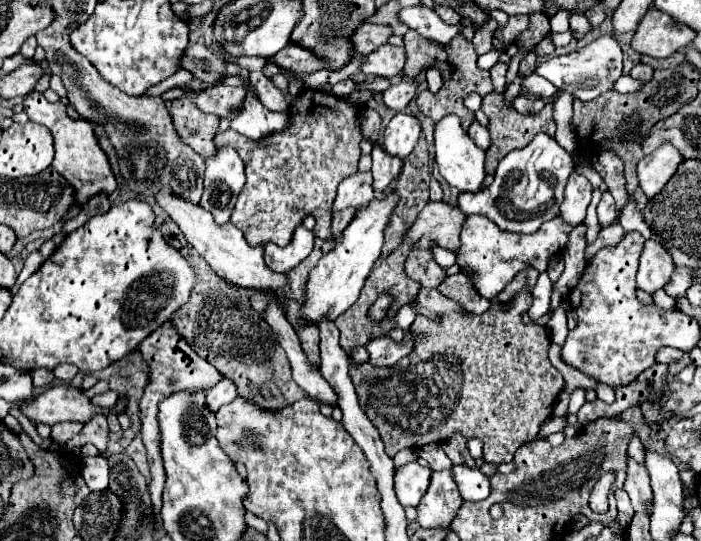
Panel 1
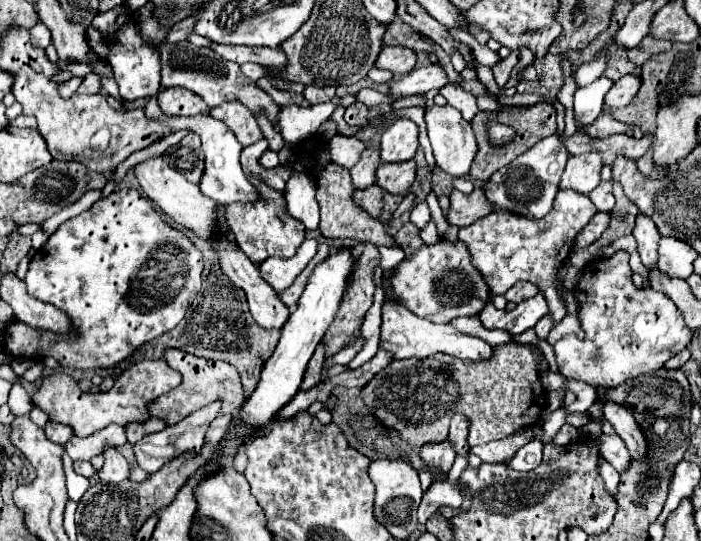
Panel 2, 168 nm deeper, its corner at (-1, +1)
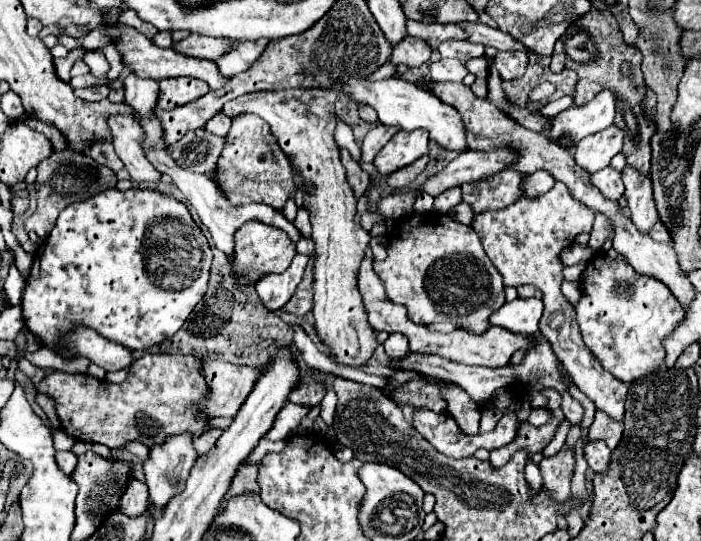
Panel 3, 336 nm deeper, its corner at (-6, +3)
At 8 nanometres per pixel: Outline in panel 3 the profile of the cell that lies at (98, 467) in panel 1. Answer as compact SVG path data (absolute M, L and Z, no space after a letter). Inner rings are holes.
M58 451L58 465L62 465L64 471L74 471L76 461L78 461L78 455L74 455L72 451Z

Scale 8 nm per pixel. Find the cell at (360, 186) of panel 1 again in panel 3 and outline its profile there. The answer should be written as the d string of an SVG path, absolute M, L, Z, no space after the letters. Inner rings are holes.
M376 125L374 129L368 131L368 135L362 141L362 151L360 151L360 163L372 163L378 151L392 139L392 135L398 129L386 127L386 125Z

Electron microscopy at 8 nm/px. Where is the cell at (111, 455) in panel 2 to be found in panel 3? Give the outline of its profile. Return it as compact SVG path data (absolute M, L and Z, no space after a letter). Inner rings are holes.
M128 477L124 495L120 499L122 511L126 511L126 515L140 515L146 507L148 507L148 487L144 481L138 481L136 477Z

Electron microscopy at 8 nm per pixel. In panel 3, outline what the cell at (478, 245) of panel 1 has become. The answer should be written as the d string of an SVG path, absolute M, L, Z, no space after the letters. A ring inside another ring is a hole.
M556 183L546 195L542 195L542 199L520 197L504 209L476 215L472 229L482 239L482 247L494 267L500 271L506 287L520 287L530 283L542 291L544 311L540 319L540 333L552 343L556 357L562 361L564 369L570 373L578 389L594 401L596 409L604 411L614 421L622 421L628 387L626 383L614 379L614 375L606 373L598 359L586 351L576 323L576 311L560 291L560 285L564 281L564 265L560 261L560 253L574 243L576 235L590 233L592 223L594 211L576 201L564 183Z

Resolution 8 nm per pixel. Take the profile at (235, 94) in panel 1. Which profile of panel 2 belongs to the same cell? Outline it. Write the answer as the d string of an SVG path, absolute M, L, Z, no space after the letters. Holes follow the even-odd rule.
M233 101L233 103L223 103L221 107L213 109L211 115L219 121L223 121L237 137L237 141L241 141L243 147L249 147L253 143L257 143L259 139L263 139L263 133L257 125L257 119L249 113L249 109L245 109L241 103Z

